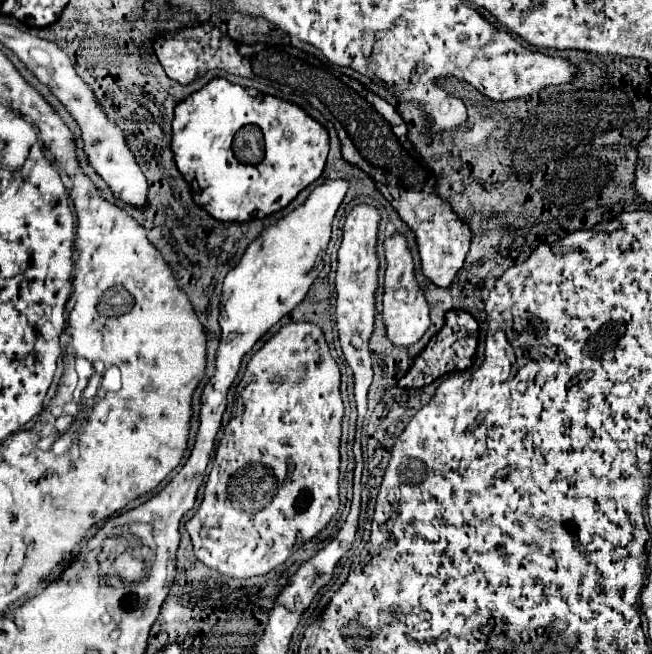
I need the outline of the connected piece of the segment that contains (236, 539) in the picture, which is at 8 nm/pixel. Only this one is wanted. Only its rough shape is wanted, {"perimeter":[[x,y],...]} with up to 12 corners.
{"perimeter":[[319,326],[235,388],[195,556],[283,564],[339,510],[343,400]]}

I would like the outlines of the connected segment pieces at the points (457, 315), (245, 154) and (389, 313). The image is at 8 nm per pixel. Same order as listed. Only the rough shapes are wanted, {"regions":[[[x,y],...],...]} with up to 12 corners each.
{"regions":[[[449,310],[399,380],[423,388],[439,376],[471,368],[479,324]],[[215,78],[175,106],[171,150],[219,222],[279,212],[329,134]],[[405,238],[385,240],[385,330],[407,348],[431,326]]]}

